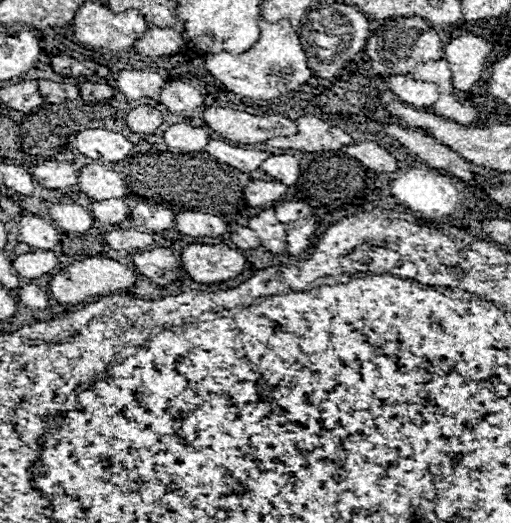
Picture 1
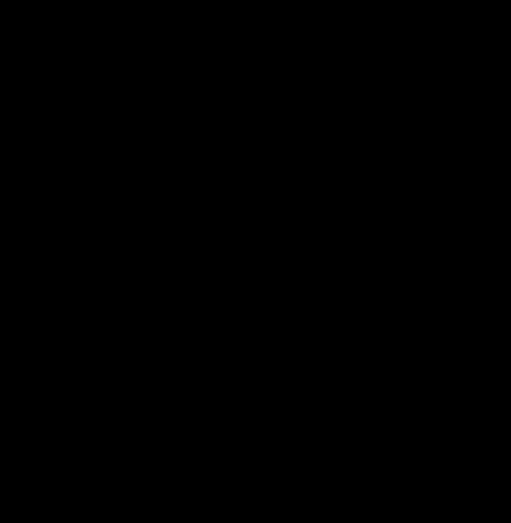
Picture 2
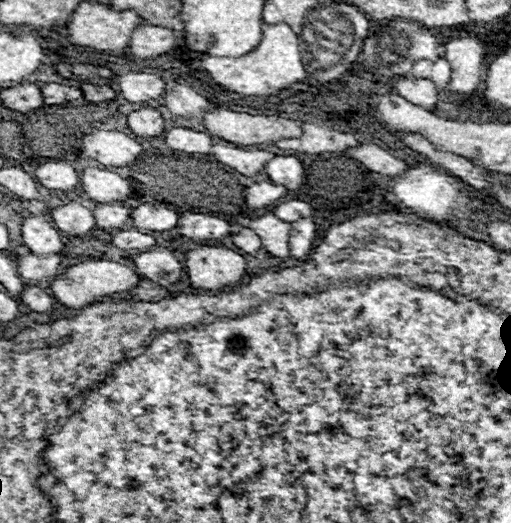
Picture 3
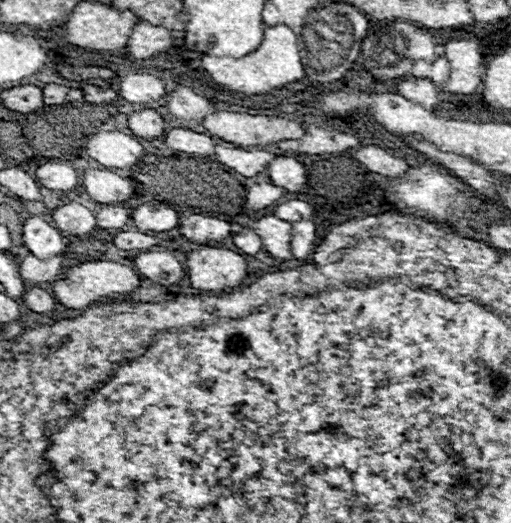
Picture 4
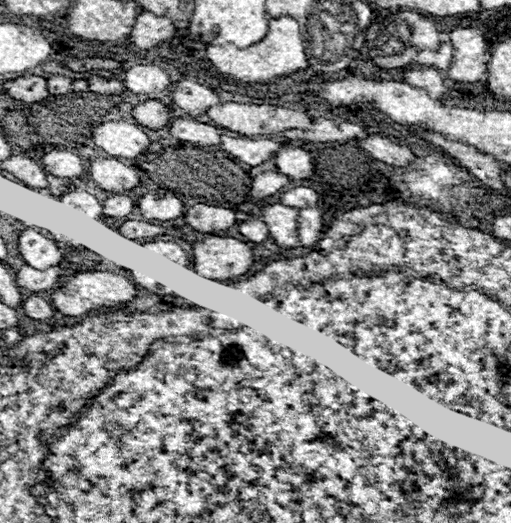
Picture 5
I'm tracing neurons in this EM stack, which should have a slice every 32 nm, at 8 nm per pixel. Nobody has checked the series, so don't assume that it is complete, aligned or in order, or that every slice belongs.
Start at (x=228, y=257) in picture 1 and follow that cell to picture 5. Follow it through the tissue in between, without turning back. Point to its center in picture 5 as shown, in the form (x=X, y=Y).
(x=216, y=258)

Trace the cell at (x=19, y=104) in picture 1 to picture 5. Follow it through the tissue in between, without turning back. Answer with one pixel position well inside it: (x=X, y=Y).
(x=29, y=90)

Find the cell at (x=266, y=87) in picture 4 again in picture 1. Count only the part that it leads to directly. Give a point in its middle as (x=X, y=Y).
(x=276, y=65)

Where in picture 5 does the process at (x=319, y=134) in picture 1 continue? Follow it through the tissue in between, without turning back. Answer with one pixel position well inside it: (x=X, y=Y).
(x=323, y=130)

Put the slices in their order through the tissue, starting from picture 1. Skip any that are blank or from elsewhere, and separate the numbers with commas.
1, 3, 4, 5

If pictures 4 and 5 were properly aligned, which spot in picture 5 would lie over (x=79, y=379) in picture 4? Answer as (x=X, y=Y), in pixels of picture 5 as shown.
(x=76, y=386)

